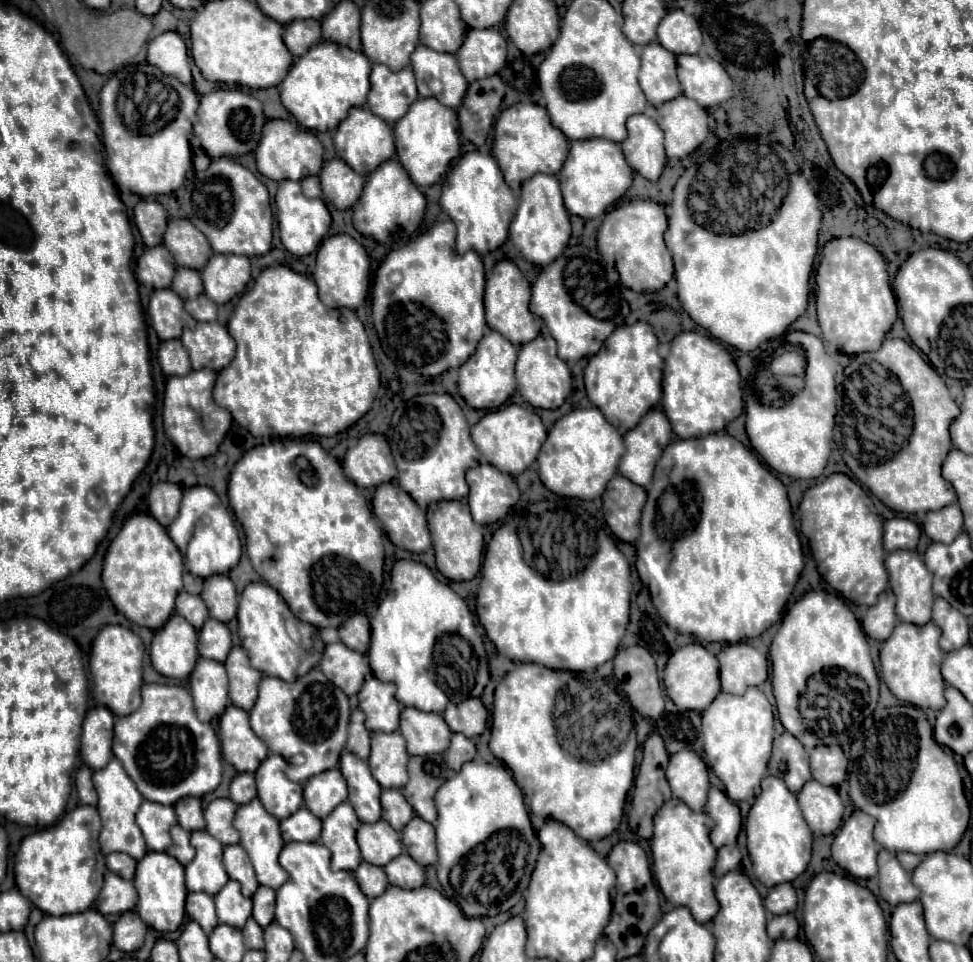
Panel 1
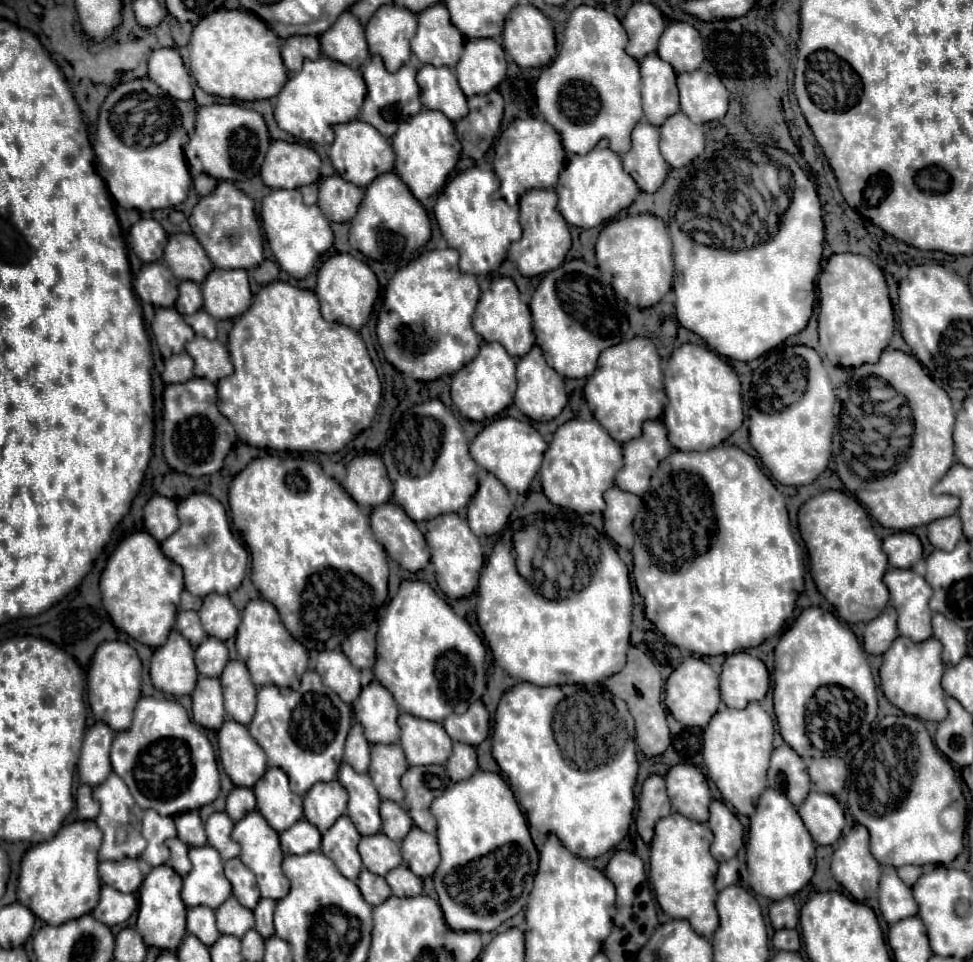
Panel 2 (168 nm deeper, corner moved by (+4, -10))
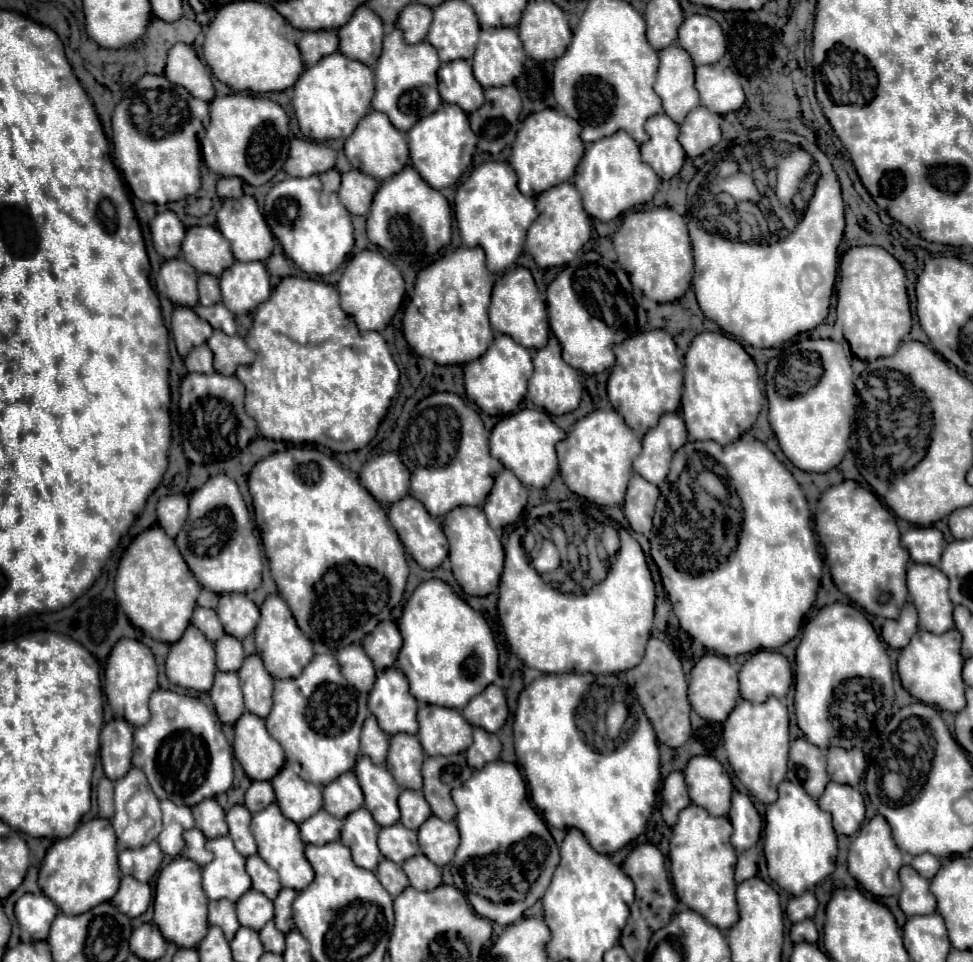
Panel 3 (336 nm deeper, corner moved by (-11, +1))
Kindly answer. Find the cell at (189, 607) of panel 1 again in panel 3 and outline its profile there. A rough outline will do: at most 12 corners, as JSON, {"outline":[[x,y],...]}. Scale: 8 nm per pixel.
{"outline":[[198,606],[192,624],[216,642],[224,628],[212,608]]}

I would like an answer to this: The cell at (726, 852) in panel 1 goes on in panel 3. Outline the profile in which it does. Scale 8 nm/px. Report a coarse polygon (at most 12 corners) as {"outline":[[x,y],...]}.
{"outline":[[750,852],[738,856],[736,882],[756,876],[756,858]]}

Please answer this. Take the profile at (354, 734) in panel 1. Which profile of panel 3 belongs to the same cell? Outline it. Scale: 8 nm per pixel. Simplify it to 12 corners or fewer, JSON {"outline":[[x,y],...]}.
{"outline":[[374,716],[364,722],[362,754],[384,764],[390,736]]}

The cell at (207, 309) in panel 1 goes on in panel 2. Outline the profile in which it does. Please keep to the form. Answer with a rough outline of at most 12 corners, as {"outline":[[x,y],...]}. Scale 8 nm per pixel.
{"outline":[[207,311],[187,315],[185,321],[201,337],[215,339],[215,319]]}

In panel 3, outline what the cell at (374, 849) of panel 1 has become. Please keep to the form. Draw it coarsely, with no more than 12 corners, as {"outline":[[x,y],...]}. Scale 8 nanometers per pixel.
{"outline":[[380,828],[380,852],[402,864],[418,854],[414,830]]}

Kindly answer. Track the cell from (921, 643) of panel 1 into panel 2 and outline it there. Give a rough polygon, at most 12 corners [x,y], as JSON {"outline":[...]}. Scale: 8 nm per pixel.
{"outline":[[897,637],[879,669],[889,703],[947,717],[941,643]]}

